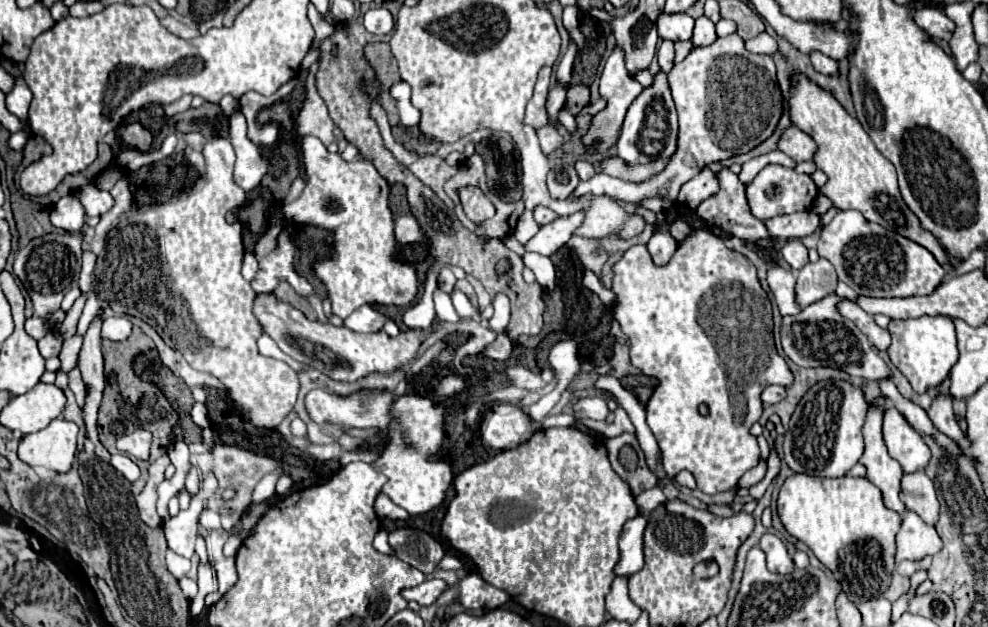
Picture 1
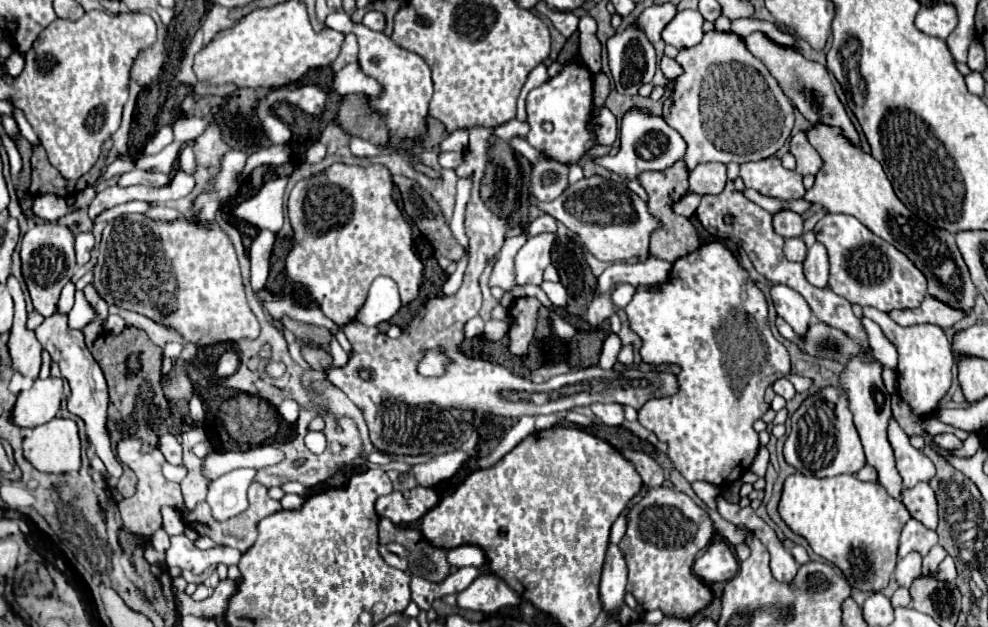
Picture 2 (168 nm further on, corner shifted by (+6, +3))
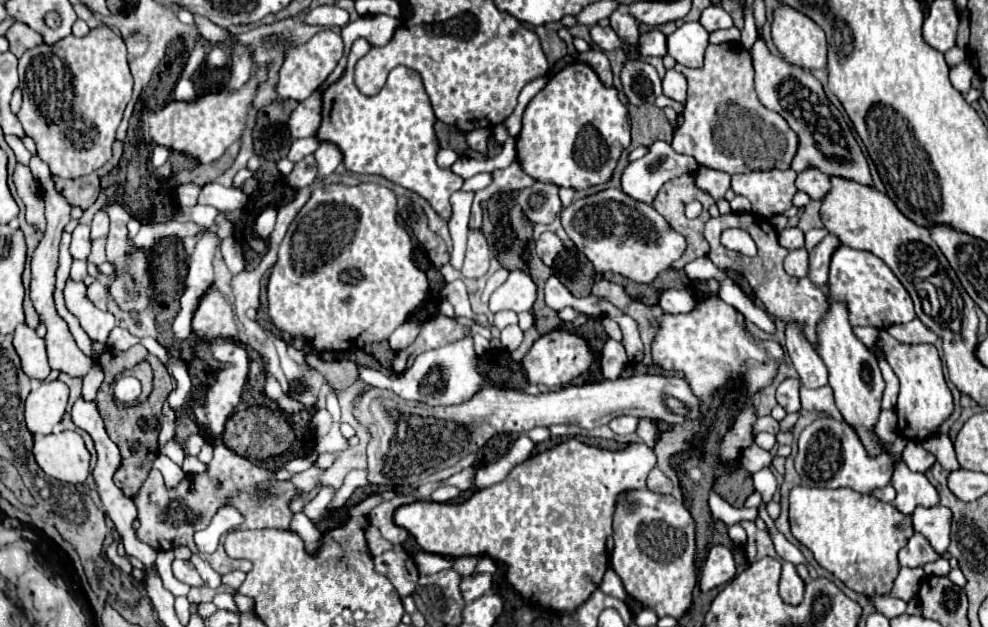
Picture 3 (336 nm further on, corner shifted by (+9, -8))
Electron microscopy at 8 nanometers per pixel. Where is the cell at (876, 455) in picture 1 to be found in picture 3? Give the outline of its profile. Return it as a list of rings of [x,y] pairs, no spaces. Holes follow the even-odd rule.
[[[829,302],[829,312],[819,324],[819,356],[829,370],[829,386],[835,394],[835,406],[843,414],[845,422],[857,432],[861,444],[865,446],[871,458],[879,456],[883,448],[875,442],[875,424],[881,412],[881,396],[885,390],[885,382],[881,370],[877,366],[877,358],[867,350],[863,342],[859,342],[851,330],[847,320],[847,308],[839,302]]]

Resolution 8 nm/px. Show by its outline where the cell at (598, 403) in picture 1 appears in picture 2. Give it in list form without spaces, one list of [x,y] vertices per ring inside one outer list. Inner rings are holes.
[[[594,403],[590,409],[606,425],[622,425],[622,421],[624,421],[624,409],[618,403],[610,403],[610,405]]]

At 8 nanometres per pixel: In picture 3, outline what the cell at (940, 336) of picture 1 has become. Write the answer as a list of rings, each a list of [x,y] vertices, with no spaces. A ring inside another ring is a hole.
[[[879,330],[879,348],[901,382],[899,400],[895,412],[899,416],[899,434],[909,440],[925,440],[937,432],[937,428],[951,416],[953,398],[943,378],[943,364],[933,344],[901,344],[887,330]]]

